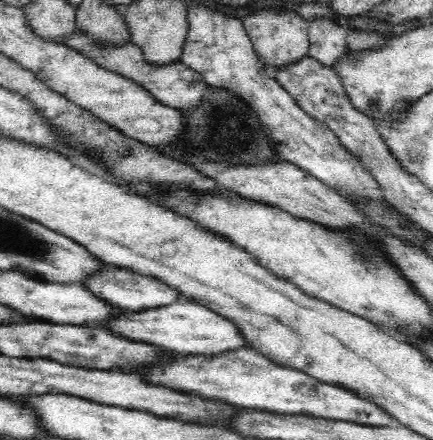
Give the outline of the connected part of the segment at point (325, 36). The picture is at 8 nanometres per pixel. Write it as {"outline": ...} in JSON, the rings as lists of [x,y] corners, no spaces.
{"outline":[[[314,19],[307,27],[309,36],[308,57],[316,59],[326,67],[334,63],[345,53],[345,28],[330,19]]]}

